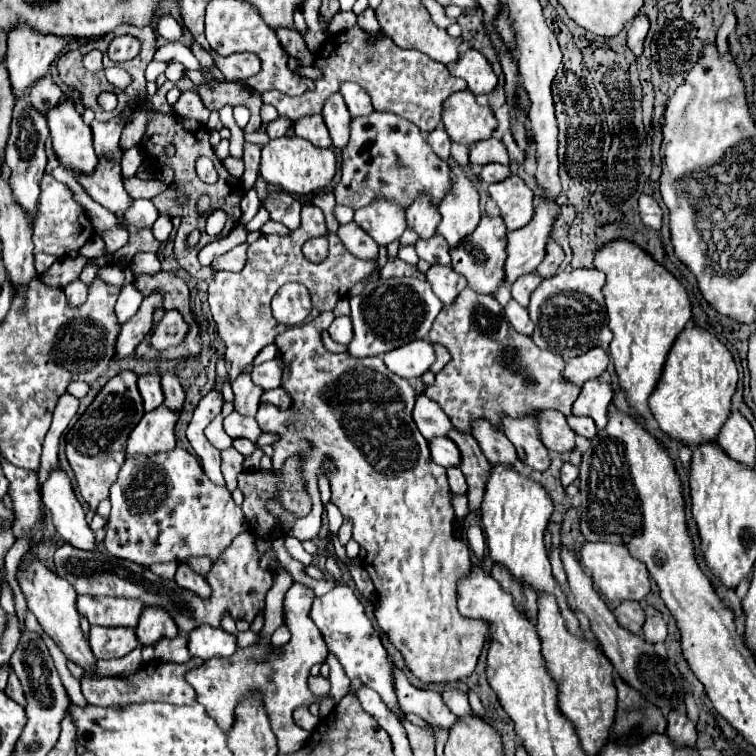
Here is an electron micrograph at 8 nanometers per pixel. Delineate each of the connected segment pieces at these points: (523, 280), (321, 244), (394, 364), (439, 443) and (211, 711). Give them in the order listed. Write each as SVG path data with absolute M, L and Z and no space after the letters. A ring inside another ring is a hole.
M536 271L518 277L516 283L512 285L512 297L514 297L522 307L528 307L530 293L540 285L540 281L542 281L542 277L540 277Z
M327 237L309 239L303 245L302 252L310 262L319 263L323 261L328 253Z
M422 339L394 349L392 353L386 353L382 359L392 373L408 379L410 383L416 383L432 367L436 355L432 343Z
M438 437L436 441L430 441L430 453L432 461L442 467L460 467L460 449L450 437Z
M278 563L270 565L270 569L276 573L276 581L266 597L264 627L258 635L258 641L246 649L236 649L236 653L228 659L208 659L202 667L188 671L186 681L194 687L196 701L206 707L208 715L220 725L220 729L224 733L228 733L234 727L236 707L238 707L240 699L248 697L252 693L262 693L262 703L264 703L266 715L270 719L272 733L276 735L276 741L278 741L278 753L296 753L298 749L302 749L308 743L310 733L300 729L294 723L294 719L292 719L294 709L298 709L302 705L318 703L320 718L324 719L333 712L336 703L334 703L332 695L318 697L308 687L310 667L316 663L322 663L328 655L322 633L320 633L320 629L316 629L314 621L308 615L314 593L310 589L306 589L302 583L294 583L292 577ZM280 625L286 625L290 629L292 639L280 647L280 653L276 653L276 647L270 643L270 637L272 637L274 629L278 629Z

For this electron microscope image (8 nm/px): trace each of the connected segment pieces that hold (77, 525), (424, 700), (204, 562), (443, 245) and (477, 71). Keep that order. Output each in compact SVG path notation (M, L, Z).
M58 463L42 485L42 503L52 513L56 531L74 547L94 551L94 533L90 531L84 509L78 503L70 477Z
M396 669L396 691L404 713L414 713L432 727L440 729L452 729L458 723L458 717L446 707L442 695L438 695L436 691L422 691L412 687L406 675L398 669Z
M188 557L188 559L184 559L188 565L192 565L192 569L196 571L196 573L200 573L202 577L212 569L212 559L210 557Z
M430 237L428 241L416 241L416 253L420 259L428 261L430 265L450 265L448 243L442 237Z
M468 49L464 55L458 57L458 61L448 63L446 67L454 77L462 77L468 83L468 91L474 95L494 91L498 83L496 73L492 71L490 63L476 49Z

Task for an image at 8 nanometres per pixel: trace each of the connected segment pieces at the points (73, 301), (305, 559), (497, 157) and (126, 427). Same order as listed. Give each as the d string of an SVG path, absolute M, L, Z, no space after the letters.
M76 279L64 289L64 293L66 293L70 307L80 307L88 297L88 285L84 285L80 279Z
M286 537L286 541L284 541L284 547L286 547L286 551L294 557L294 559L298 559L298 561L302 561L304 565L310 565L310 559L312 559L312 555L310 553L306 553L304 549L302 549L302 545L300 545L300 541L296 539L296 537Z
M490 137L484 139L480 143L472 143L470 145L470 161L476 165L486 165L486 163L502 163L502 165L510 165L506 147L502 141Z
M122 371L120 375L112 377L102 391L96 395L92 405L80 417L80 421L68 431L66 435L66 457L74 469L78 479L78 489L90 509L96 509L98 503L108 497L112 483L118 479L120 467L124 465L124 445L128 433L138 425L140 417L144 415L142 397L136 387L138 375L132 371Z

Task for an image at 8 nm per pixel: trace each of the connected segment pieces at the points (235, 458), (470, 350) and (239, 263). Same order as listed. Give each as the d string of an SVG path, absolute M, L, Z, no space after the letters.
M234 447L222 451L222 473L226 479L228 491L236 489L236 475L244 469L244 455L238 453Z
M466 287L464 293L460 293L460 297L450 307L444 307L438 313L428 339L432 343L444 345L450 351L452 361L436 375L436 381L432 387L426 389L426 395L442 407L442 411L450 417L450 421L458 433L472 435L474 419L486 419L494 429L500 429L502 417L506 417L506 415L520 419L538 409L558 409L564 415L572 415L572 403L576 401L580 387L576 387L564 379L564 375L562 375L564 359L560 355L554 355L552 351L540 349L532 341L532 337L516 333L512 329L512 325L508 323L508 319L504 317L500 303L494 297L484 297L484 295L472 293Z
M246 243L230 249L228 253L220 255L216 261L212 261L212 267L216 267L218 271L224 269L224 271L236 271L238 273L246 265L246 249L248 249Z

